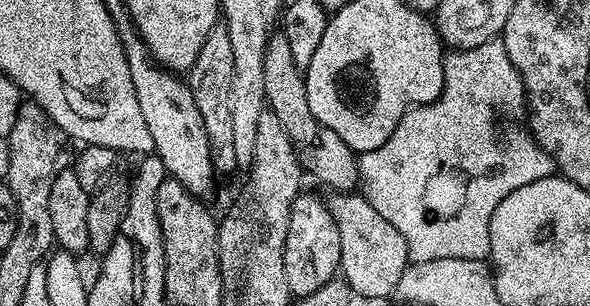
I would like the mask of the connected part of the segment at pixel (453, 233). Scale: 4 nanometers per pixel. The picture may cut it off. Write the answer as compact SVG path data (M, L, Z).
M494 40L466 50L450 49L443 60L443 88L441 89L441 95L426 106L409 109L383 145L374 150L366 150L358 157L357 173L359 175L359 186L365 199L374 206L375 210L384 219L389 220L403 234L409 249L409 262L415 263L426 262L427 260L488 259L489 225L499 200L503 200L503 196L515 192L515 188L523 188L523 184L531 184L535 180L554 177L555 167L553 157L534 140L533 133L529 131L527 99L523 80L515 68L515 64L511 64L511 56L507 56L507 48L504 42Z

